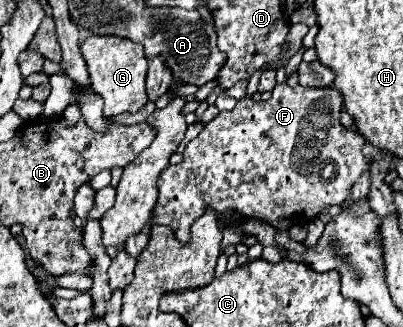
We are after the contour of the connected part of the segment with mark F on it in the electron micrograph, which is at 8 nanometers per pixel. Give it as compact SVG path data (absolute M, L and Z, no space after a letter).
M277 84L267 102L239 100L235 110L219 112L215 120L203 126L201 134L193 138L185 152L183 162L167 166L159 176L159 200L153 214L153 224L169 226L181 244L191 240L191 224L207 210L215 210L217 220L237 214L239 220L259 218L277 230L287 230L285 222L297 224L317 218L325 208L339 206L349 196L353 182L369 166L363 156L365 138L355 130L347 130L339 122L343 110L341 94L335 88L291 88Z

